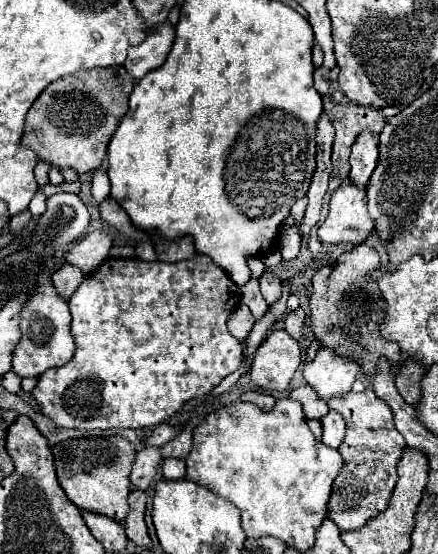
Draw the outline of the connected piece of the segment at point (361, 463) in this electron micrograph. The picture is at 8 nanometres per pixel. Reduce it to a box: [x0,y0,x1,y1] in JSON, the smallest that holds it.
[329,389,407,531]

